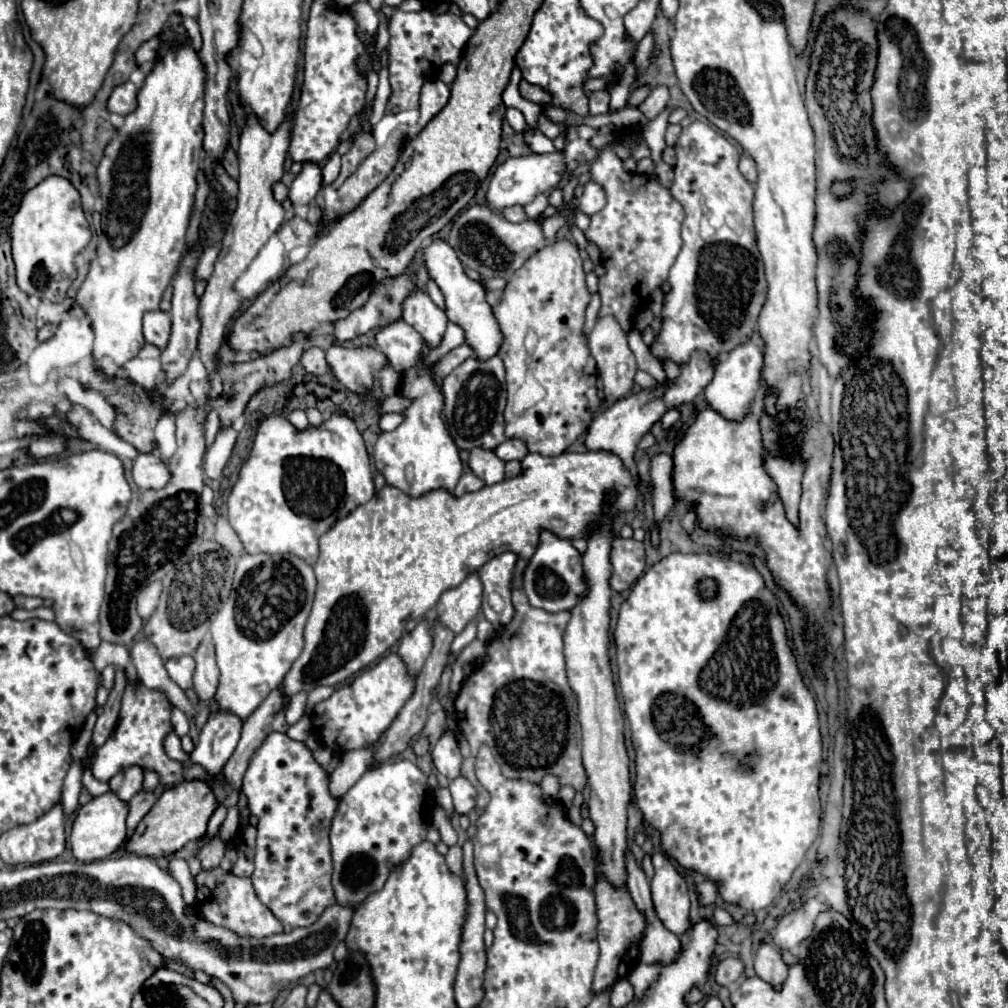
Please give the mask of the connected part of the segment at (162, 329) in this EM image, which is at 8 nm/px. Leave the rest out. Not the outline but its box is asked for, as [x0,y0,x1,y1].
[144,312,170,350]

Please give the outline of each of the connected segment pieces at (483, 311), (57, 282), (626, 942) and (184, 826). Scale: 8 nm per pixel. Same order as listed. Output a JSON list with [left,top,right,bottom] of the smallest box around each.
[[422,238,502,360],[10,176,92,302],[592,874,648,994],[124,780,218,858]]

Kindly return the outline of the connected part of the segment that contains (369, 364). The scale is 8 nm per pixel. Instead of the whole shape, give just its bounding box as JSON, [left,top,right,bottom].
[326,344,378,392]

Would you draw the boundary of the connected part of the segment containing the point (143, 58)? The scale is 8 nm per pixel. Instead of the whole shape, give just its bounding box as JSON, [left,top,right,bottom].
[136,38,160,66]

